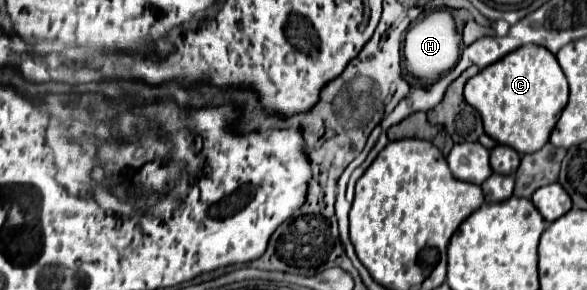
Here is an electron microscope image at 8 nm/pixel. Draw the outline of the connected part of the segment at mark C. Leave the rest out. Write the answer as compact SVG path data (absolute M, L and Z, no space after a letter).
M524 45L474 75L464 87L464 97L480 113L488 137L496 143L508 143L508 147L526 155L536 153L548 143L568 103L568 81L548 49Z

